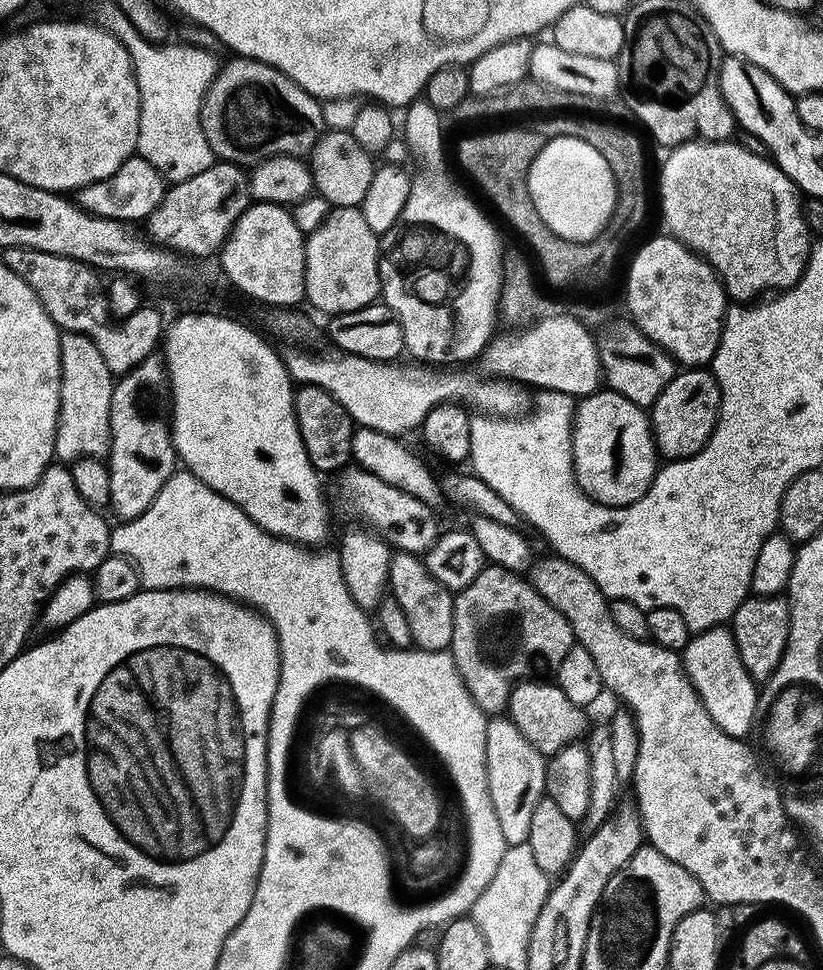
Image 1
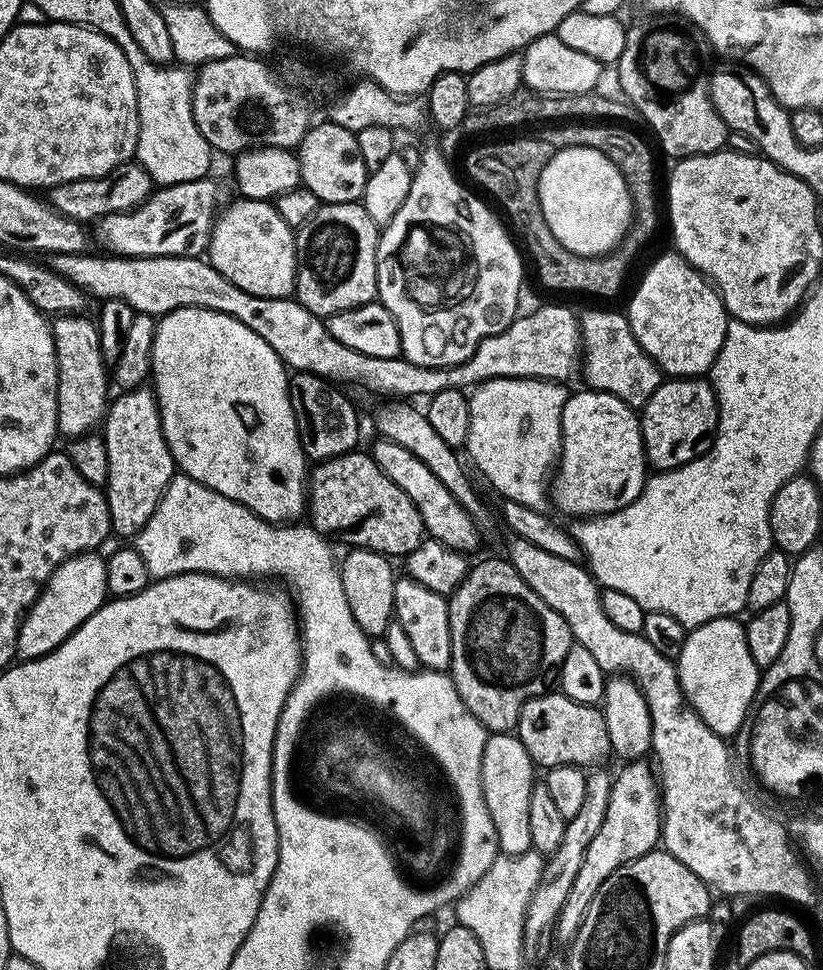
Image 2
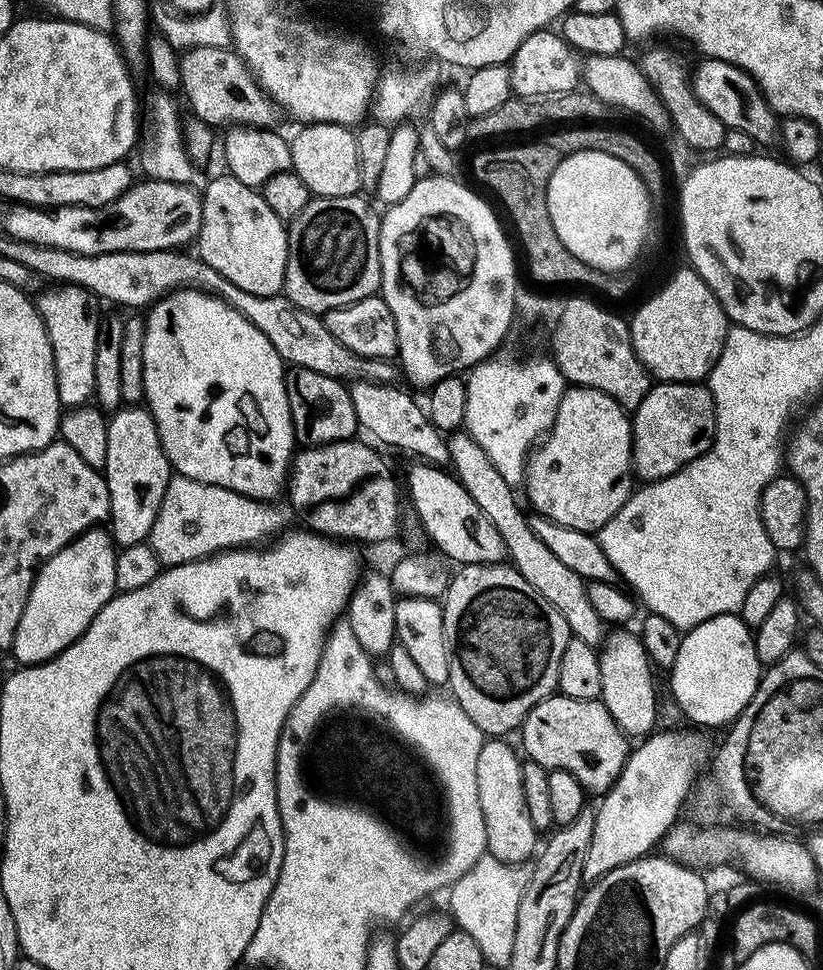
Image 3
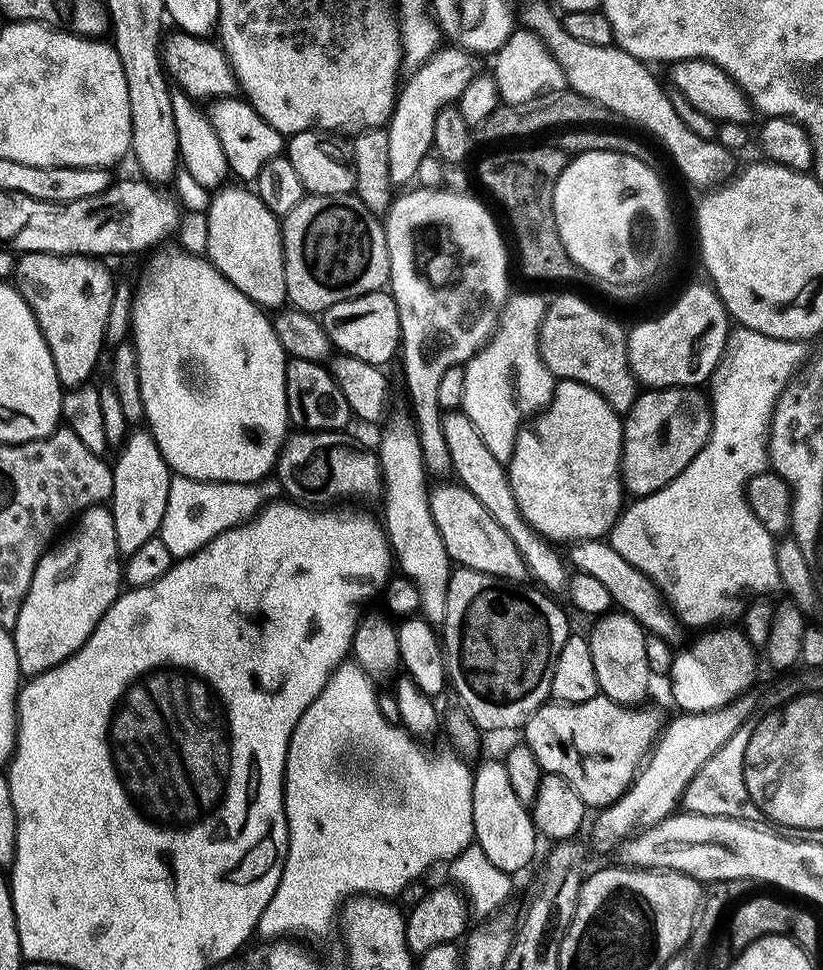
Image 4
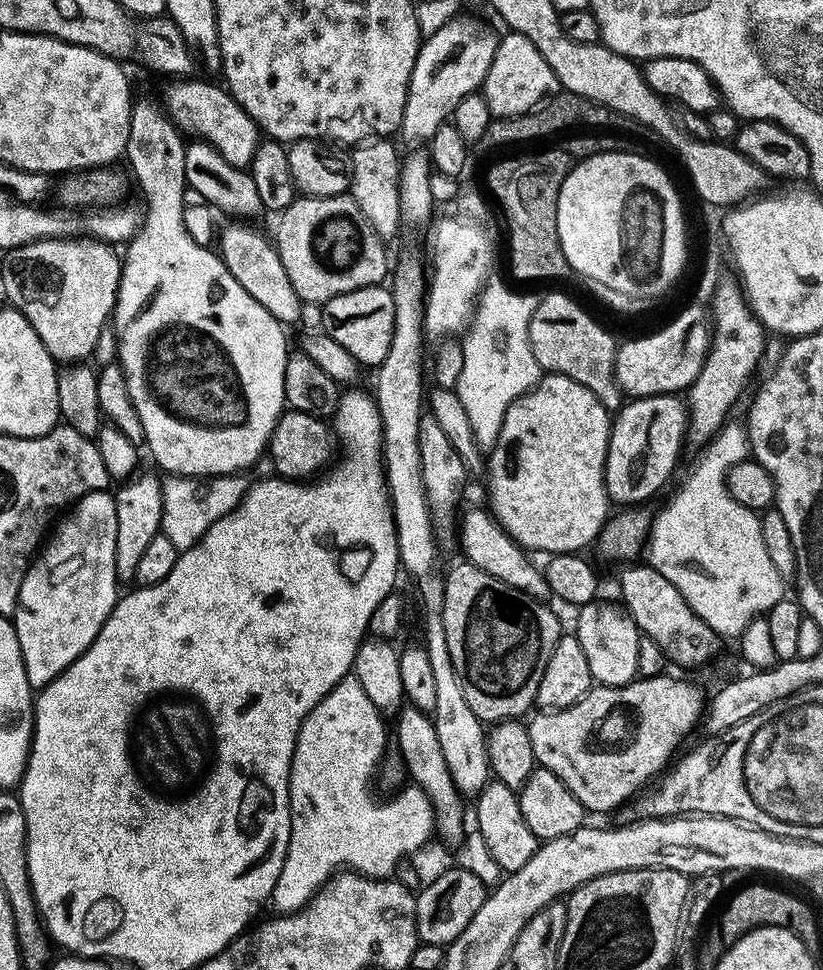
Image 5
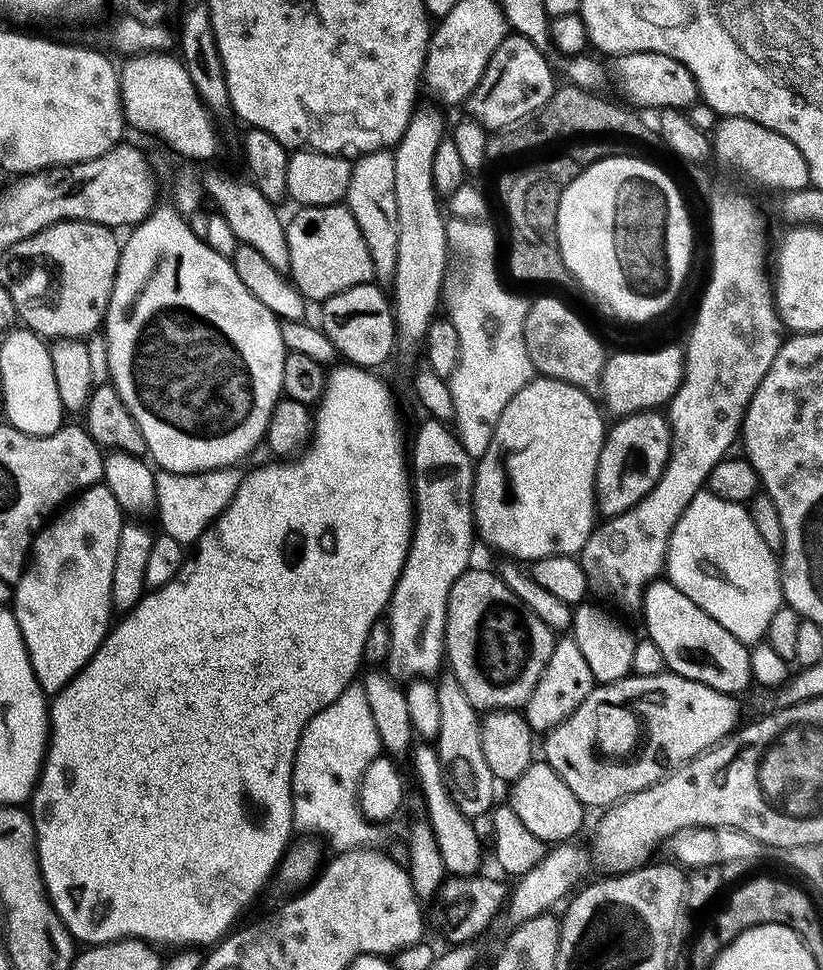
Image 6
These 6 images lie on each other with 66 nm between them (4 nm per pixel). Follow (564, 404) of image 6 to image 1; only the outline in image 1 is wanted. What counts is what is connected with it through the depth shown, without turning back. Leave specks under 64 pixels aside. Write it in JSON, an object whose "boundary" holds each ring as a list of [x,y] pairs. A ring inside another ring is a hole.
{"boundary":[[[611,390],[583,397],[572,417],[572,465],[577,486],[598,504],[625,508],[645,496],[658,467],[649,413]]]}

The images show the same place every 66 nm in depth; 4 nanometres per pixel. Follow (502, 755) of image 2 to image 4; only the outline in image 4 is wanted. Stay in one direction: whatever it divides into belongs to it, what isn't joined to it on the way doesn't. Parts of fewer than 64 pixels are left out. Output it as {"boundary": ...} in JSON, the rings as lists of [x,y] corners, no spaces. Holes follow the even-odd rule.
{"boundary":[[[503,759],[476,764],[472,776],[475,843],[485,850],[487,858],[498,869],[517,874],[536,856],[538,833],[529,805],[523,804],[518,794],[514,794],[514,785],[510,782]]]}

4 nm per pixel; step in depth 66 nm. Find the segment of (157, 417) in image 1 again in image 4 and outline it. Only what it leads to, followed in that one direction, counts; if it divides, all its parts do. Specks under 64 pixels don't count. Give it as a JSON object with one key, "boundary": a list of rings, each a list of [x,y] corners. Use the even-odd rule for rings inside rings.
{"boundary":[[[147,430],[129,431],[117,452],[120,453],[112,464],[114,490],[110,511],[114,518],[114,534],[118,534],[118,550],[121,557],[127,558],[159,533],[174,476],[162,458],[152,433]]]}

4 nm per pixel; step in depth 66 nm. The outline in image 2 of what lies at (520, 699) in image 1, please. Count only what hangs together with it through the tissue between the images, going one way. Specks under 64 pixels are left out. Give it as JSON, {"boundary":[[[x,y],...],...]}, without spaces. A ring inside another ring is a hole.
{"boundary":[[[559,690],[527,700],[520,711],[515,731],[533,761],[544,770],[563,764],[600,766],[605,763],[604,759],[609,759],[612,751],[603,711],[591,704],[574,702]]]}

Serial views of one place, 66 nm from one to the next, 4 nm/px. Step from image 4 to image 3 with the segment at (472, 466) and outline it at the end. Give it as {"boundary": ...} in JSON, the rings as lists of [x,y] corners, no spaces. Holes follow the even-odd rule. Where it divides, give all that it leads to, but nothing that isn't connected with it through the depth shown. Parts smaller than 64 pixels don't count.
{"boundary":[[[464,430],[451,433],[447,441],[451,469],[470,494],[470,498],[474,498],[478,506],[482,506],[486,518],[490,518],[490,522],[498,526],[498,532],[502,534],[504,545],[508,548],[512,567],[520,571],[522,578],[526,578],[526,582],[530,582],[530,586],[534,586],[534,590],[538,590],[538,594],[542,594],[542,598],[546,598],[546,602],[550,602],[550,606],[554,606],[554,610],[558,610],[562,618],[566,618],[566,626],[575,639],[593,646],[599,645],[605,639],[606,625],[598,618],[594,606],[590,606],[586,581],[574,574],[570,566],[562,566],[562,562],[558,562],[546,542],[542,542],[542,538],[534,534],[526,512],[520,509],[520,504],[512,493],[515,492],[513,485],[508,484],[502,474],[498,474],[494,462],[486,458],[486,450],[482,450],[482,446],[478,446],[478,442],[474,442],[474,438]]]}

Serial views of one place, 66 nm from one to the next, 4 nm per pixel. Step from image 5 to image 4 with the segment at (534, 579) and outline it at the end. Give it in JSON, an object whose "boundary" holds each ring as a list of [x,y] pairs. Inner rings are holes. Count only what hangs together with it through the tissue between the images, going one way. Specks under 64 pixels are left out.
{"boundary":[[[448,482],[437,483],[440,485],[437,488],[435,485],[431,489],[428,505],[430,506],[430,514],[434,518],[434,526],[438,526],[438,534],[442,534],[446,554],[453,565],[478,570],[482,574],[496,576],[499,580],[527,581],[529,579],[528,568],[524,565],[523,558],[518,554],[518,546],[514,546],[514,538],[510,538],[510,534],[506,534],[506,530],[502,530],[502,526],[498,526],[498,522],[492,517],[490,510],[486,510],[486,506],[482,506],[482,502],[478,502],[478,498],[474,498],[474,494],[470,494],[470,490],[466,490],[463,484],[459,482],[444,483]]]}

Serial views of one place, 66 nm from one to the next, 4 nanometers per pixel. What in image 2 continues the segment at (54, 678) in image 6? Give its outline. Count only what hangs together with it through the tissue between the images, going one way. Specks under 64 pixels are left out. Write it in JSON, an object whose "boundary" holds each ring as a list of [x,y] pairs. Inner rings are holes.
{"boundary":[[[83,552],[59,564],[20,623],[17,653],[24,658],[44,656],[66,642],[66,638],[70,638],[70,634],[74,634],[74,630],[78,630],[78,626],[82,626],[82,622],[86,622],[86,618],[109,599],[106,570],[105,557],[96,552]]]}

